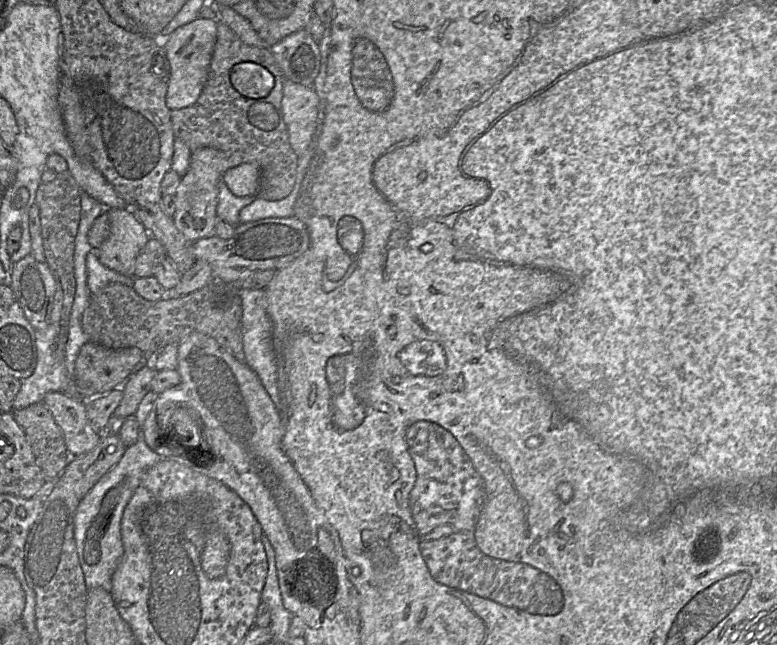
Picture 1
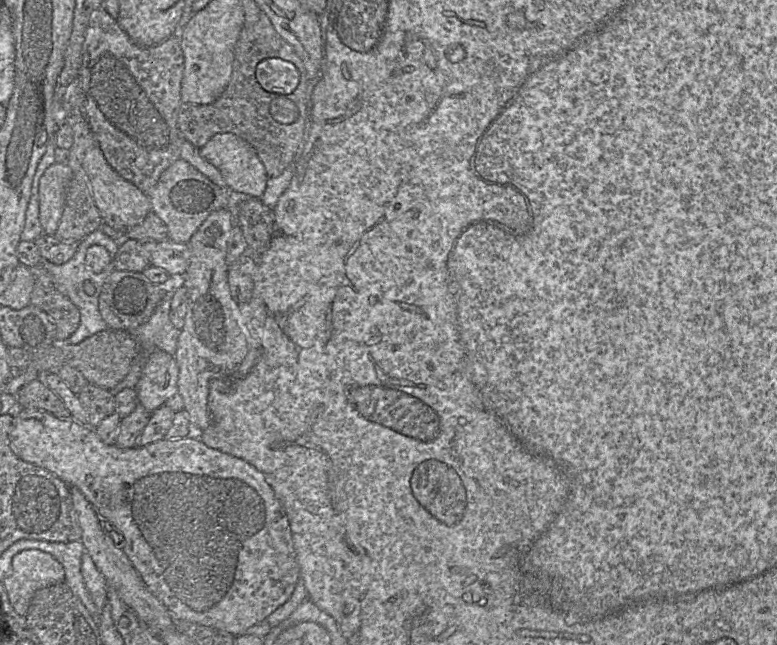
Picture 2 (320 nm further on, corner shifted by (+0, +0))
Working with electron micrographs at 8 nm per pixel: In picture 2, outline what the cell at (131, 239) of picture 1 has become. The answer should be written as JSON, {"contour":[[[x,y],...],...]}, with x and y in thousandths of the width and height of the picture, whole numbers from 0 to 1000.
{"contour":[[[118,203],[115,206],[115,225],[109,234],[106,259],[111,268],[121,313],[129,329],[131,344],[152,360],[161,360],[185,341],[194,329],[190,301],[154,273],[138,251]]]}

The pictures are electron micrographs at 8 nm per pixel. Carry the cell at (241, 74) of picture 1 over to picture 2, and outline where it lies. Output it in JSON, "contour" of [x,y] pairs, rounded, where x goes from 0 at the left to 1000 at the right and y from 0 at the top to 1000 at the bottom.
{"contour":[[[345,90],[332,98],[328,119],[344,143],[373,146],[385,130],[385,110],[381,102],[360,90]]]}

